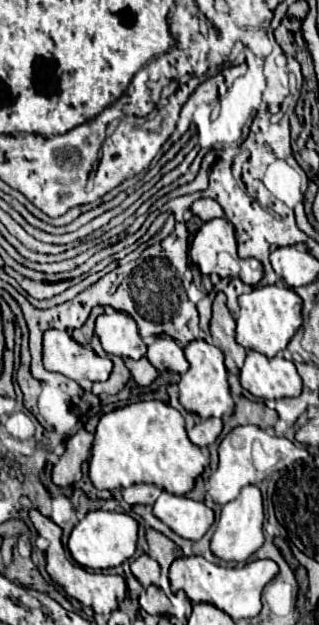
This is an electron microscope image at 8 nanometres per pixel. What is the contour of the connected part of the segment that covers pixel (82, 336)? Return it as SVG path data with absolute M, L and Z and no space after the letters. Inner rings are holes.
M88 318L82 328L72 332L72 336L74 336L74 340L78 344L90 344L90 338L94 336L94 318Z

